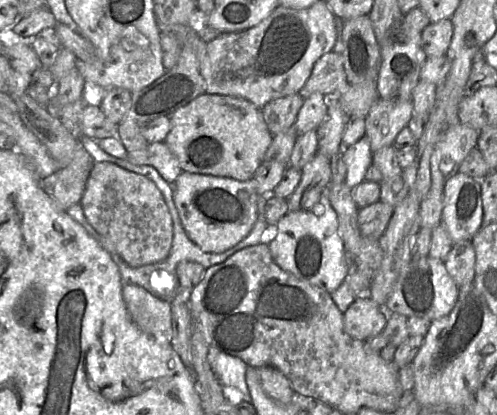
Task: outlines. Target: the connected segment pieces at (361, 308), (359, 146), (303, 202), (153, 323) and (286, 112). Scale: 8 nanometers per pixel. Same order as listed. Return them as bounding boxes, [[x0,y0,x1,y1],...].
[[344,297,388,342],[342,137,373,191],[288,152,332,212],[122,284,172,341],[261,93,304,136]]

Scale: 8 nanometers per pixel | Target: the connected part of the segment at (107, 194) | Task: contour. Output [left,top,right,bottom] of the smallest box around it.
[81,163,173,267]

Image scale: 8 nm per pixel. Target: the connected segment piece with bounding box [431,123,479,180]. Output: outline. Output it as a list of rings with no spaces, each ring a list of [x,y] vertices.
[[[458,123],[453,126],[436,145],[431,156],[431,179],[444,180],[439,170],[441,161],[451,165],[450,173],[457,173],[466,156],[477,148],[479,132]]]

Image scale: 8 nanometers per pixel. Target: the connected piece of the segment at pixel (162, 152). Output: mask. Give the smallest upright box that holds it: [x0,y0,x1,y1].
[130,141,182,185]

